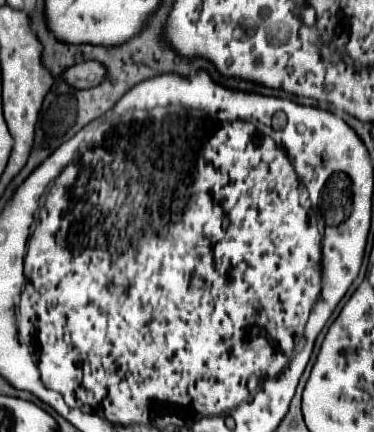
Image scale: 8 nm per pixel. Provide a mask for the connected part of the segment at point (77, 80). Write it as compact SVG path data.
M84 61L78 65L72 65L62 73L62 81L74 89L90 89L96 87L106 75L104 65L98 65L96 61Z

